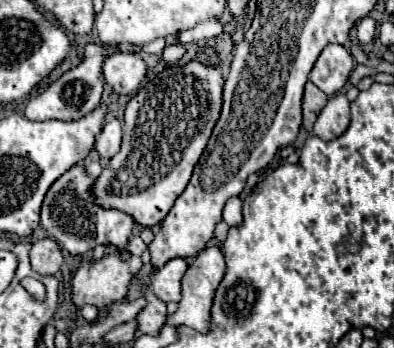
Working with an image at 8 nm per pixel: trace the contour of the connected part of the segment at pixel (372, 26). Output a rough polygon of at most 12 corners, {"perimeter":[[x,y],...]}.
{"perimeter":[[371,17],[357,25],[357,38],[363,45],[375,38],[378,23]]}

